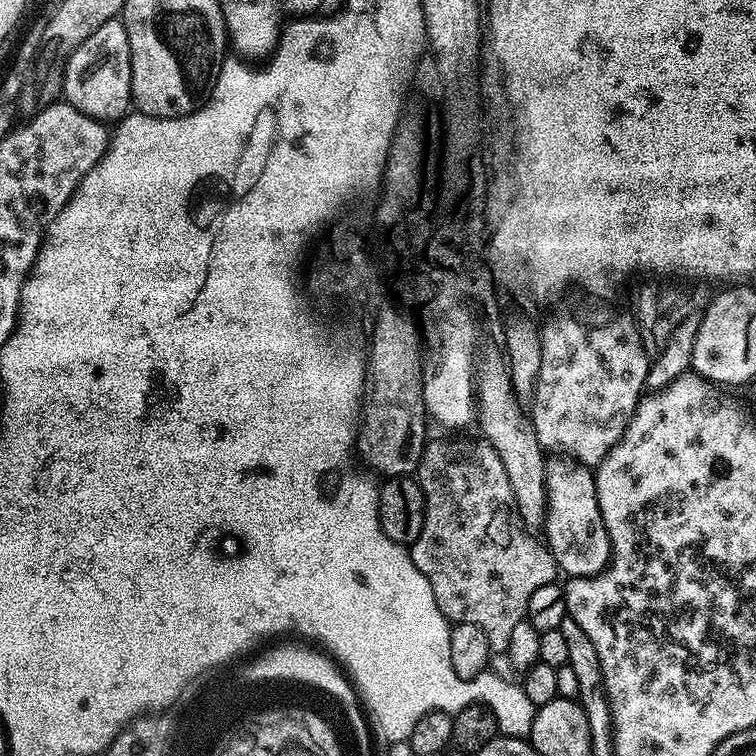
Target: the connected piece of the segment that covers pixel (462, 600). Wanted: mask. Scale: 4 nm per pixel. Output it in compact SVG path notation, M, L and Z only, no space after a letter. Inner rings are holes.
M432 438L425 444L420 465L414 473L416 479L420 481L420 489L424 495L424 521L422 522L422 534L418 534L416 541L410 545L410 551L414 566L418 566L422 574L426 574L426 582L430 582L430 590L434 590L434 602L438 602L438 610L442 610L444 617L452 624L478 626L478 630L486 633L486 642L490 642L493 653L504 654L510 646L510 634L514 634L514 626L525 623L534 590L553 583L557 579L558 569L547 543L539 535L533 534L525 524L514 496L514 489L510 486L510 478L506 478L506 466L502 466L502 458L498 458L494 446L490 446L487 440L475 439L436 440Z

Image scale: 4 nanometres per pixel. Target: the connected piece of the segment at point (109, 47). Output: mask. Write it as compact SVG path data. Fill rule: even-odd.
M123 19L108 20L78 50L67 57L64 64L63 99L82 114L101 122L119 122L128 115L132 103L132 63L130 42Z

